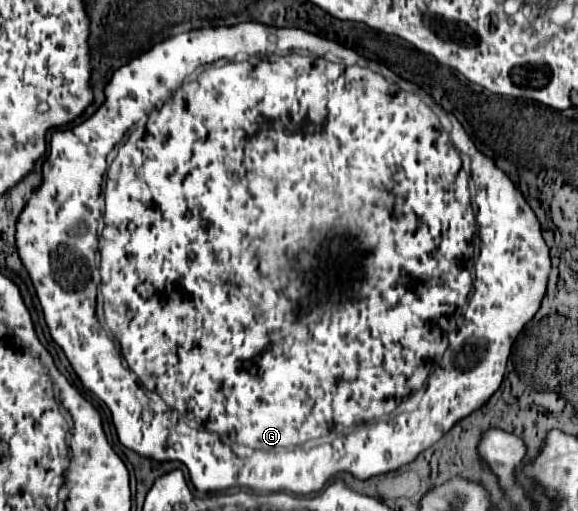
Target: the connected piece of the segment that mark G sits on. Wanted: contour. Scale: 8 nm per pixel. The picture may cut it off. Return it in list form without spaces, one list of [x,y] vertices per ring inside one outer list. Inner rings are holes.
[[[249,21],[249,22],[246,22],[246,23],[240,23],[240,25],[236,25],[236,27],[216,27],[216,29],[204,29],[204,31],[190,31],[190,33],[184,33],[184,35],[176,35],[176,39],[168,39],[168,43],[156,43],[156,45],[154,45],[154,47],[152,47],[152,49],[150,49],[150,51],[146,51],[146,53],[144,53],[144,55],[140,55],[140,59],[134,59],[134,61],[132,61],[132,63],[128,63],[128,65],[124,65],[124,67],[120,67],[120,71],[116,71],[116,75],[112,75],[112,79],[110,79],[110,83],[108,83],[108,85],[106,85],[106,89],[104,89],[104,93],[106,93],[106,95],[108,95],[108,97],[106,97],[106,103],[104,103],[104,105],[102,105],[102,107],[100,107],[100,109],[98,109],[98,111],[96,111],[96,113],[94,113],[94,115],[92,115],[92,117],[88,117],[88,119],[86,119],[86,121],[82,121],[82,123],[80,123],[80,125],[74,125],[74,127],[70,127],[70,129],[64,129],[64,131],[54,131],[54,133],[52,133],[52,139],[50,139],[50,155],[48,155],[48,159],[46,159],[46,161],[44,161],[44,165],[42,165],[42,175],[44,175],[44,179],[42,179],[42,187],[40,187],[40,189],[38,189],[38,191],[36,191],[36,193],[34,193],[34,195],[32,195],[32,197],[30,197],[30,201],[28,201],[28,205],[26,205],[26,207],[24,207],[24,213],[20,213],[20,219],[18,219],[18,225],[16,225],[16,243],[18,243],[18,255],[20,255],[20,259],[22,259],[22,263],[24,263],[24,267],[26,267],[26,269],[28,269],[28,273],[30,273],[30,279],[32,279],[32,285],[34,285],[34,289],[36,289],[36,295],[38,295],[38,301],[40,301],[40,305],[42,305],[42,311],[44,311],[44,317],[46,317],[46,325],[48,325],[48,327],[50,327],[50,335],[52,335],[52,339],[54,339],[54,341],[56,341],[56,343],[58,343],[58,345],[60,345],[60,347],[62,347],[62,351],[64,351],[64,353],[66,353],[66,357],[68,357],[68,361],[70,361],[70,365],[72,365],[72,367],[74,367],[74,371],[76,371],[76,375],[78,375],[78,377],[80,377],[80,381],[82,381],[82,385],[84,385],[84,387],[86,387],[86,389],[88,389],[88,391],[92,391],[92,393],[94,393],[94,395],[96,395],[96,397],[98,397],[98,399],[102,399],[102,401],[104,401],[104,403],[106,403],[106,405],[108,405],[108,409],[110,409],[110,413],[112,413],[112,421],[114,421],[114,427],[116,427],[116,433],[118,433],[118,439],[120,439],[120,443],[122,443],[122,445],[124,445],[124,447],[128,447],[128,449],[132,449],[132,451],[136,451],[136,453],[138,453],[138,455],[142,455],[142,457],[150,457],[150,459],[156,459],[156,461],[180,461],[180,463],[184,463],[184,465],[186,465],[186,467],[188,467],[188,475],[190,475],[190,481],[192,481],[192,485],[194,485],[194,487],[196,487],[196,489],[198,489],[198,491],[200,491],[200,493],[214,493],[214,491],[224,491],[224,489],[230,489],[230,487],[234,487],[234,485],[236,485],[236,475],[238,475],[238,473],[240,473],[240,471],[242,471],[242,485],[244,485],[244,487],[250,487],[250,489],[254,489],[254,491],[262,491],[262,493],[270,493],[270,491],[290,491],[290,493],[302,493],[302,495],[306,495],[306,493],[316,493],[316,491],[320,491],[320,489],[322,489],[322,487],[324,487],[324,483],[326,483],[326,481],[328,481],[328,479],[330,479],[330,477],[332,477],[332,475],[336,475],[336,473],[344,473],[344,471],[348,471],[348,473],[352,473],[352,475],[354,475],[354,477],[358,477],[358,479],[370,479],[370,477],[374,477],[374,475],[382,475],[382,473],[388,473],[388,471],[394,471],[394,469],[398,469],[398,467],[402,467],[402,465],[406,465],[406,463],[410,463],[410,461],[414,461],[414,459],[416,459],[416,455],[418,455],[418,453],[422,453],[422,451],[424,451],[424,449],[428,449],[428,447],[430,447],[430,445],[434,445],[434,443],[436,443],[436,441],[438,441],[438,439],[440,439],[440,437],[442,437],[442,435],[444,435],[444,433],[448,433],[448,431],[450,431],[450,429],[452,429],[452,427],[454,427],[454,425],[456,425],[456,423],[458,423],[458,421],[460,421],[460,419],[464,419],[464,417],[468,417],[468,415],[470,415],[470,413],[472,413],[472,411],[476,411],[476,409],[478,409],[478,407],[482,407],[482,405],[484,405],[484,403],[486,403],[486,401],[488,401],[488,399],[490,399],[490,397],[492,397],[492,393],[494,393],[494,391],[496,391],[496,389],[498,389],[498,387],[500,387],[500,383],[502,383],[502,377],[504,377],[504,371],[506,371],[506,361],[508,361],[508,355],[510,355],[510,349],[512,349],[512,343],[514,343],[514,339],[516,339],[516,337],[518,337],[518,333],[520,333],[520,331],[522,331],[522,329],[524,329],[524,325],[526,325],[526,323],[528,323],[528,321],[530,321],[530,319],[532,319],[532,317],[534,317],[534,315],[536,315],[536,311],[538,311],[538,307],[540,307],[540,301],[542,301],[542,297],[544,297],[544,293],[546,293],[546,281],[548,281],[548,267],[550,267],[550,257],[548,257],[548,247],[546,247],[546,243],[544,243],[544,239],[542,239],[542,231],[540,231],[540,223],[538,223],[538,219],[536,219],[536,215],[532,215],[532,209],[530,209],[530,207],[528,207],[528,203],[526,203],[526,201],[524,201],[524,197],[522,197],[522,195],[520,195],[520,191],[516,191],[516,187],[514,187],[514,183],[512,183],[512,181],[510,181],[510,179],[508,179],[508,177],[506,177],[506,175],[504,175],[504,173],[502,173],[502,171],[500,171],[500,169],[498,169],[498,167],[496,167],[496,165],[494,165],[494,163],[492,163],[492,161],[488,161],[488,159],[486,159],[486,157],[484,157],[484,155],[480,155],[480,151],[478,151],[478,149],[477,149],[477,148],[476,148],[476,147],[474,147],[474,143],[472,143],[472,141],[470,141],[470,137],[469,137],[469,136],[468,136],[468,134],[467,134],[467,133],[464,133],[464,129],[463,129],[463,127],[462,127],[462,126],[461,126],[461,125],[460,125],[460,123],[459,123],[459,122],[457,122],[457,121],[456,121],[456,122],[454,122],[454,123],[453,123],[453,128],[452,128],[452,131],[451,131],[451,133],[450,133],[450,137],[448,137],[448,133],[444,133],[444,129],[442,129],[442,127],[440,127],[440,123],[438,123],[438,117],[436,117],[436,115],[435,115],[435,113],[437,113],[437,110],[436,110],[436,108],[437,108],[437,105],[438,105],[438,104],[436,104],[436,103],[435,103],[435,102],[434,102],[434,100],[433,100],[433,98],[432,98],[432,97],[431,97],[431,96],[430,96],[430,95],[429,95],[429,94],[428,94],[428,93],[426,93],[426,92],[425,92],[425,91],[424,91],[424,90],[423,90],[423,89],[422,89],[422,88],[420,88],[420,87],[418,87],[418,86],[417,86],[417,85],[416,85],[416,84],[414,84],[414,83],[412,83],[412,82],[410,82],[410,81],[407,81],[407,80],[405,80],[405,79],[404,79],[404,80],[400,80],[400,83],[402,83],[402,84],[403,84],[403,81],[404,81],[404,89],[400,89],[400,86],[399,86],[399,85],[398,85],[398,84],[397,84],[397,83],[392,83],[392,82],[390,82],[390,81],[389,81],[389,80],[387,80],[387,79],[386,79],[386,78],[385,78],[385,77],[382,77],[382,75],[381,75],[381,74],[380,74],[380,68],[381,68],[381,66],[382,66],[382,65],[381,65],[381,64],[380,64],[380,63],[377,63],[377,62],[375,62],[375,61],[371,61],[371,60],[368,60],[368,59],[366,59],[366,58],[365,58],[365,57],[363,57],[363,56],[361,56],[361,55],[359,55],[359,54],[358,54],[358,53],[357,53],[357,52],[356,52],[356,51],[355,51],[355,50],[353,50],[353,49],[350,49],[350,48],[347,48],[347,47],[346,47],[346,49],[348,49],[348,51],[352,51],[352,53],[354,53],[354,63],[356,63],[356,65],[350,65],[350,67],[348,67],[348,65],[344,65],[344,63],[334,63],[334,61],[326,61],[326,59],[324,59],[324,55],[326,55],[326,53],[328,53],[328,47],[332,47],[332,43],[337,43],[337,42],[335,42],[335,41],[332,41],[332,40],[329,40],[329,39],[326,39],[326,38],[325,38],[325,37],[322,37],[322,36],[320,36],[320,35],[316,35],[316,34],[314,34],[314,33],[310,33],[310,32],[308,32],[308,31],[305,31],[305,30],[302,30],[302,29],[297,29],[297,28],[288,28],[288,27],[285,27],[285,28],[277,28],[277,27],[271,27],[271,26],[268,26],[268,25],[262,25],[262,23],[254,23],[254,22],[253,22],[253,21]],[[198,65],[212,65],[212,67],[204,67],[204,71],[200,71],[200,73],[198,73],[198,75],[194,75],[194,73],[192,73],[192,69],[196,69],[196,67],[198,67]],[[174,91],[176,91],[176,95],[172,95],[172,99],[168,99],[168,103],[164,103],[164,105],[162,105],[162,107],[160,107],[160,109],[156,109],[156,103],[160,103],[160,99],[164,99],[164,97],[166,97],[166,95],[168,95],[168,93],[174,93]],[[144,115],[148,115],[148,121],[146,121],[146,125],[142,125],[142,127],[138,127],[138,129],[134,129],[134,131],[132,131],[132,133],[130,133],[130,137],[128,137],[128,141],[126,141],[126,143],[124,143],[124,145],[120,145],[120,149],[118,149],[118,157],[116,157],[116,159],[114,159],[114,163],[112,163],[112,165],[110,165],[110,166],[109,166],[109,168],[108,168],[108,164],[107,164],[107,161],[106,161],[106,158],[107,158],[107,155],[108,155],[108,151],[112,151],[112,147],[114,147],[114,145],[116,145],[116,143],[120,143],[120,141],[122,141],[122,137],[124,137],[124,135],[126,135],[126,133],[127,133],[127,132],[128,132],[128,131],[129,131],[129,130],[130,130],[130,127],[132,127],[132,125],[134,125],[134,123],[136,123],[136,121],[138,121],[138,119],[142,119],[142,117],[144,117]],[[452,145],[454,145],[454,147],[456,147],[456,149],[458,149],[458,151],[460,151],[460,153],[464,153],[464,155],[468,155],[468,157],[470,157],[470,169],[472,169],[472,181],[474,181],[474,185],[476,185],[476,221],[474,221],[474,211],[472,211],[472,201],[470,201],[470,193],[468,193],[468,175],[466,175],[466,173],[460,173],[460,169],[462,169],[462,163],[460,163],[460,155],[458,155],[458,151],[456,151],[456,149],[454,149],[454,147],[452,147]],[[105,173],[106,173],[106,174],[107,174],[107,180],[106,180],[106,182],[108,182],[108,183],[107,183],[107,185],[106,185],[106,188],[105,188],[105,190],[104,190],[104,198],[105,198],[105,212],[104,212],[104,214],[103,214],[103,219],[104,219],[104,223],[106,223],[106,227],[104,227],[104,231],[102,231],[102,241],[100,241],[100,255],[102,255],[102,261],[100,261],[100,275],[102,275],[102,295],[104,295],[104,315],[106,315],[106,327],[108,327],[108,329],[110,329],[110,333],[112,333],[112,335],[114,335],[114,339],[116,339],[116,341],[118,341],[118,343],[120,343],[120,347],[122,347],[122,355],[124,355],[124,359],[126,359],[126,361],[128,361],[128,367],[130,367],[130,369],[132,369],[132,371],[134,371],[134,373],[136,373],[136,375],[138,375],[138,379],[140,379],[140,381],[142,381],[142,385],[144,385],[144,387],[146,387],[146,389],[148,389],[148,391],[154,391],[154,393],[156,393],[156,395],[158,395],[158,397],[160,397],[160,399],[162,399],[162,401],[160,401],[160,399],[158,399],[158,401],[152,401],[152,399],[148,399],[148,397],[146,397],[146,393],[144,393],[144,389],[142,389],[142,387],[140,387],[140,381],[138,381],[138,379],[136,379],[136,375],[132,375],[132,371],[130,371],[130,369],[124,369],[124,367],[122,367],[122,363],[120,363],[120,353],[118,353],[118,351],[116,351],[116,347],[114,347],[114,341],[112,341],[112,339],[110,339],[110,337],[108,337],[108,333],[106,333],[106,329],[104,329],[104,327],[102,327],[102,325],[100,325],[100,321],[98,321],[98,317],[96,317],[96,287],[98,287],[98,285],[100,285],[100,275],[98,275],[98,267],[96,267],[96,263],[94,263],[94,255],[96,255],[96,251],[98,251],[98,233],[96,233],[96,227],[98,227],[98,197],[100,197],[100,194],[101,194],[101,191],[102,191],[102,185],[103,185],[103,183],[104,183],[104,176],[105,176]],[[476,223],[478,223],[478,231],[480,231],[480,235],[478,235],[478,237],[480,237],[480,257],[478,257],[478,261],[476,261],[476,279],[474,279],[474,285],[472,285],[472,271],[474,271],[474,245],[472,245],[472,239],[474,239],[474,231],[476,231]],[[466,295],[468,295],[468,307],[466,307],[466,311],[464,311],[464,315],[462,315],[462,321],[460,321],[460,325],[458,325],[458,323],[456,323],[456,325],[454,325],[454,327],[452,327],[452,329],[454,329],[454,333],[452,333],[452,339],[448,339],[448,327],[450,327],[450,319],[452,319],[452,317],[454,317],[454,313],[458,313],[458,311],[460,311],[460,307],[462,307],[462,305],[464,305],[464,301],[466,301]],[[280,337],[282,337],[282,339],[284,339],[284,343],[286,343],[286,347],[284,347],[284,345],[280,345],[280,343],[278,343],[278,341],[280,341]],[[424,383],[426,383],[426,389],[424,389],[424,393],[422,393],[422,395],[420,395],[420,401],[418,401],[418,405],[416,405],[416,407],[414,407],[414,409],[404,409],[404,411],[402,411],[402,413],[394,413],[394,409],[396,409],[396,407],[398,407],[398,403],[400,403],[400,401],[404,401],[404,399],[408,399],[408,395],[410,395],[410,393],[412,393],[412,391],[418,391],[418,389],[422,389],[422,387],[424,387]],[[346,427],[352,427],[352,431],[350,431],[350,433],[348,433],[348,435],[342,435],[342,431],[344,431],[344,429],[346,429]],[[332,433],[338,433],[338,437],[336,437],[336,439],[332,439],[332,441],[330,441],[330,443],[324,443],[324,445],[316,445],[316,447],[308,447],[308,449],[298,449],[298,447],[300,447],[300,445],[302,445],[302,443],[306,443],[306,441],[310,441],[310,439],[318,439],[318,437],[324,437],[324,435],[332,435]]]

